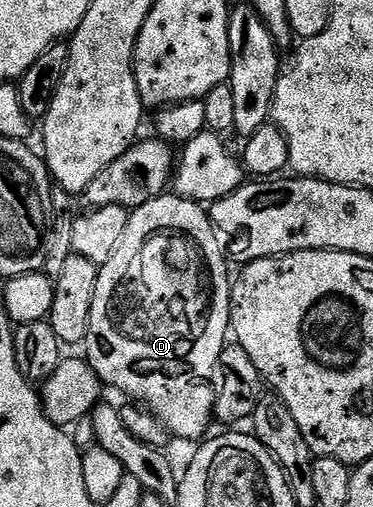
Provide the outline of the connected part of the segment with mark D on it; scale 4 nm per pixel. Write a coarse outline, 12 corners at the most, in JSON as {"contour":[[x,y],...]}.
{"contour":[[130,210],[85,359],[174,436],[213,425],[231,328],[208,210]]}

